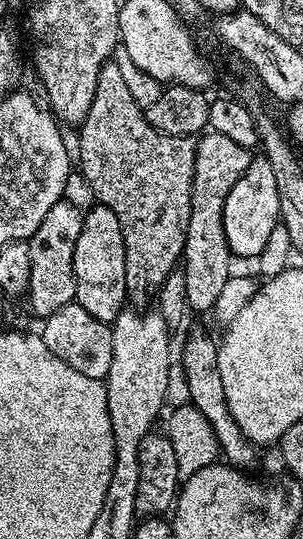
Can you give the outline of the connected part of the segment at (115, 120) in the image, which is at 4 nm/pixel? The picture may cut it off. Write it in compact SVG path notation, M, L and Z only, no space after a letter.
M115 61L102 65L98 73L98 89L94 89L94 101L90 101L90 109L83 123L79 124L78 131L80 171L89 189L96 194L95 202L112 210L114 217L118 217L118 225L122 225L122 241L126 249L127 302L136 309L147 308L151 304L148 302L157 298L166 277L171 271L177 270L184 254L186 229L190 221L196 139L191 135L170 137L154 130L146 121L144 108L130 94Z

